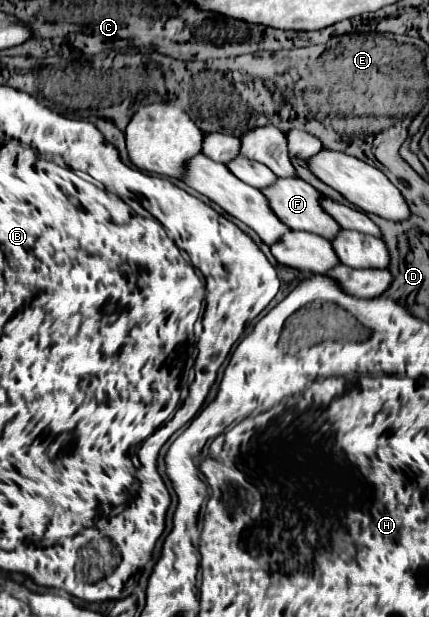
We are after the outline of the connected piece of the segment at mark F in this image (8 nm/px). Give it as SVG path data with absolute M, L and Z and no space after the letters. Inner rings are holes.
M295 176L281 178L273 186L269 186L269 190L261 190L261 192L265 194L265 198L269 198L269 206L273 206L273 212L277 214L277 218L281 218L281 222L285 222L285 226L289 226L291 230L313 232L327 240L335 238L335 234L339 232L339 224L333 218L329 218L329 214L325 214L319 206L321 194L301 178L295 178Z

